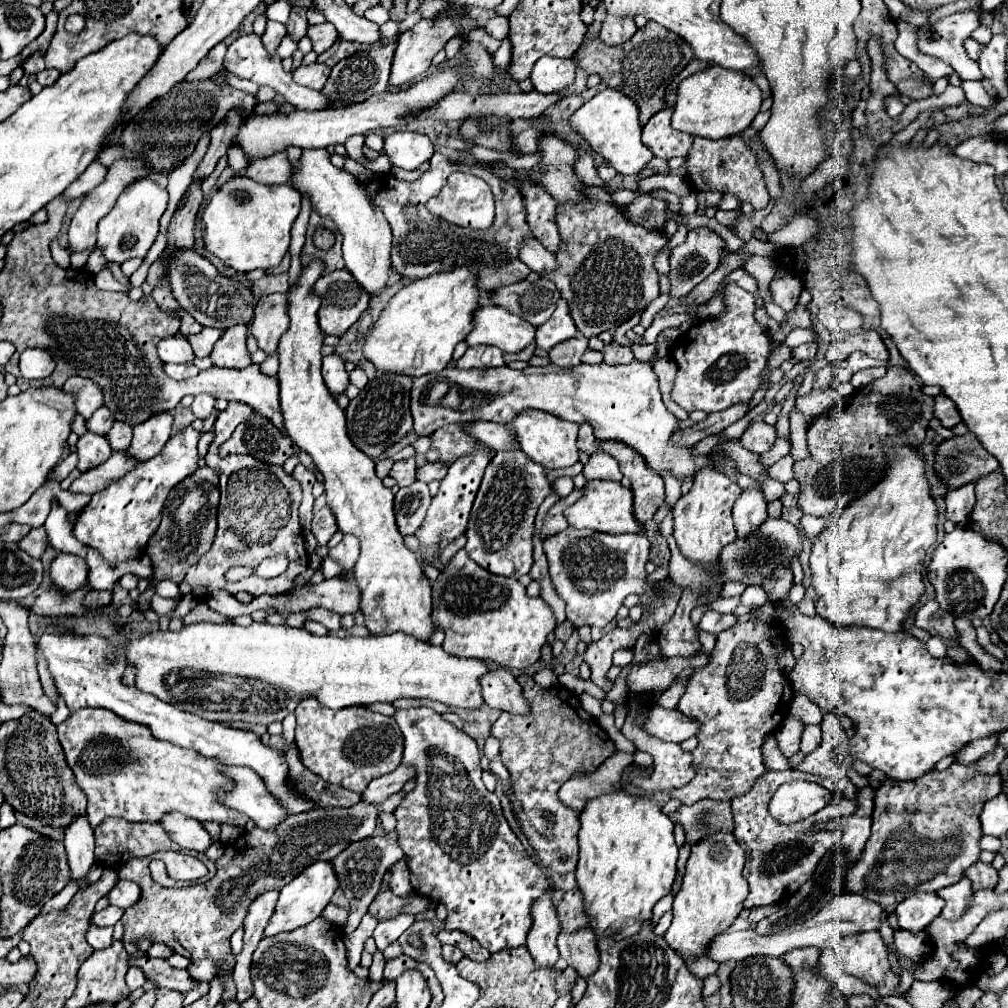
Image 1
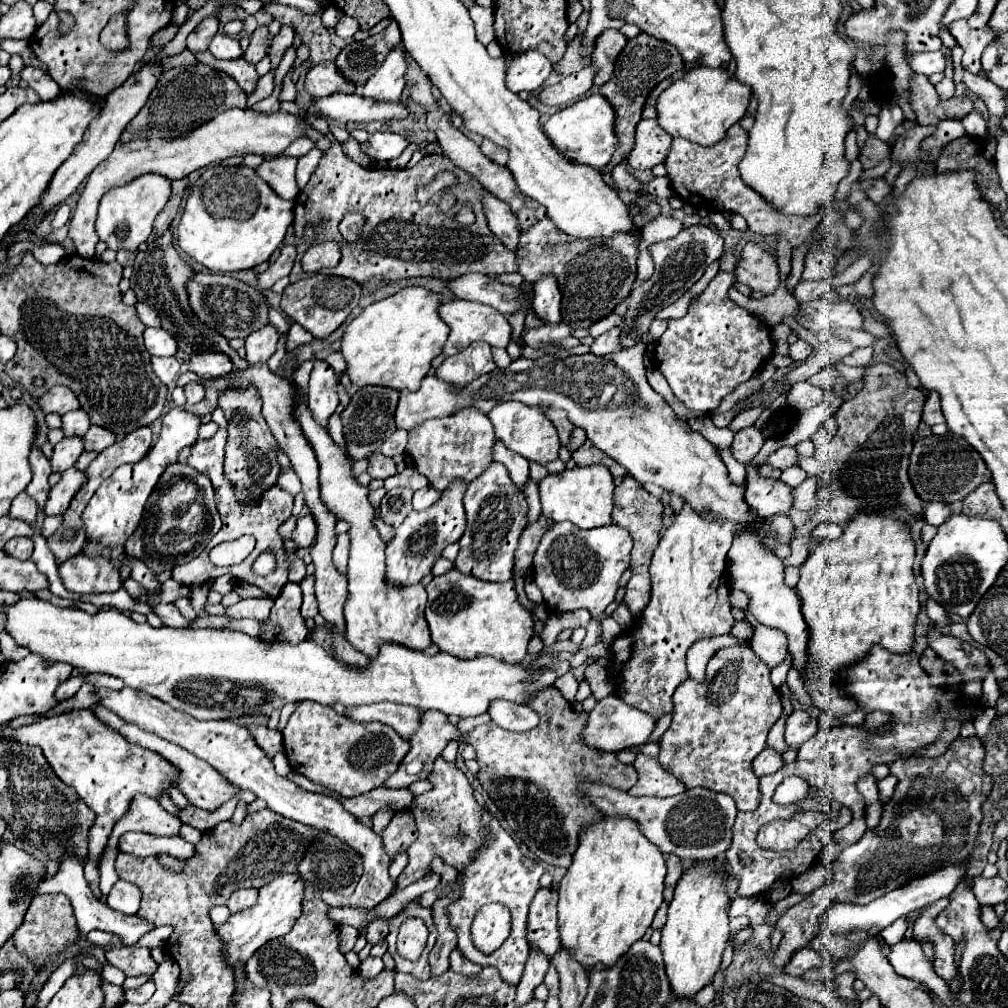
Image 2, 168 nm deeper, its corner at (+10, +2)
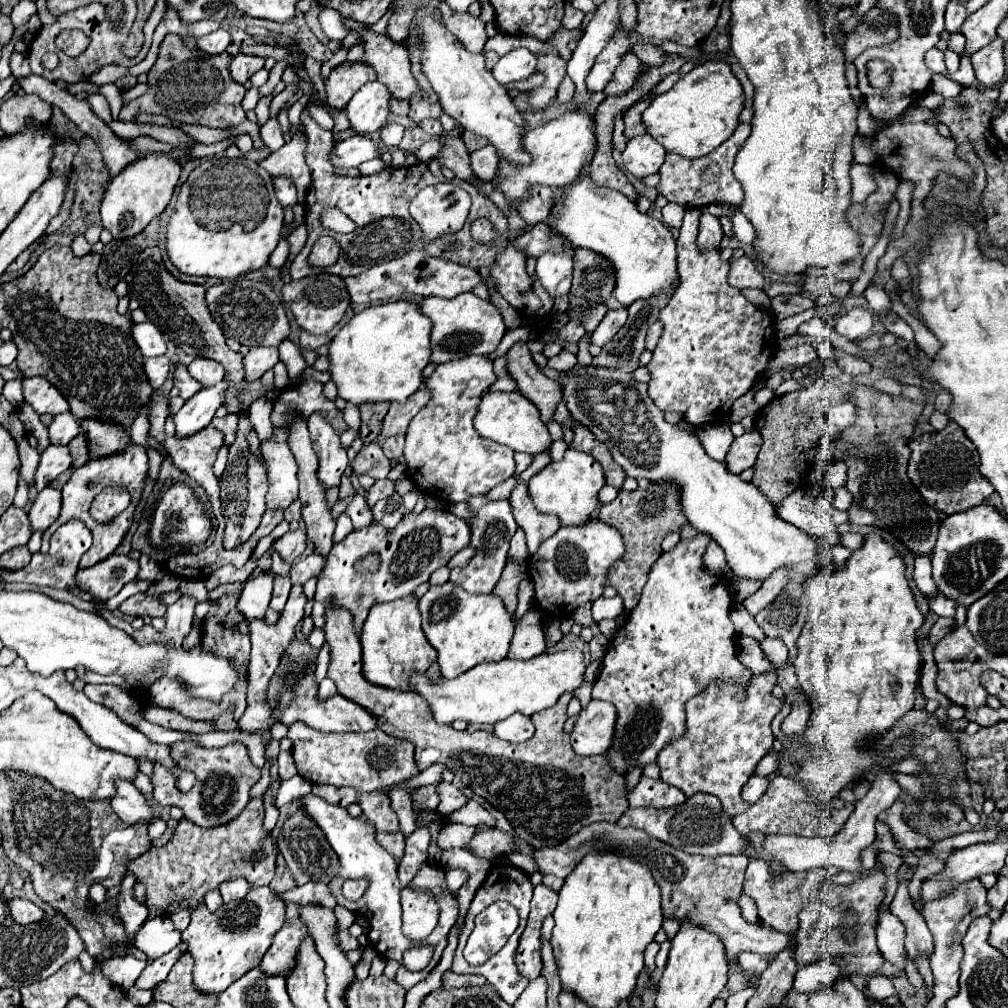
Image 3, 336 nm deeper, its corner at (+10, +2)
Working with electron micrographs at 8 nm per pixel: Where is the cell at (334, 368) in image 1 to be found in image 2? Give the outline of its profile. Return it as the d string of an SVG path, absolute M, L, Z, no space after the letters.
M314 362L314 370L310 374L310 392L308 392L308 408L314 414L314 420L320 426L328 426L328 418L334 414L338 406L338 394L336 394L336 374L334 370L324 362Z

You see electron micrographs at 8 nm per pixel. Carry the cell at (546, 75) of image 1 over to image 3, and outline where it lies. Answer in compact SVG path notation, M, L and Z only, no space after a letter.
M514 48L506 56L502 56L492 68L492 76L500 84L520 82L536 74L536 54L528 48Z

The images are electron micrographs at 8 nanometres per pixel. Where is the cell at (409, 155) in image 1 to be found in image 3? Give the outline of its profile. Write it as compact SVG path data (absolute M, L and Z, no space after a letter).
M352 136L342 140L330 152L332 164L342 168L358 168L360 164L374 158L380 158L380 146L370 136Z

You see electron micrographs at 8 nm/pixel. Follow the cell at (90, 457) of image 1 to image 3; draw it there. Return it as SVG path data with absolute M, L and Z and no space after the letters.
M50 444L40 458L38 470L36 470L36 490L40 492L44 486L48 486L52 480L56 480L64 470L68 470L72 464L72 458L68 454L66 446Z

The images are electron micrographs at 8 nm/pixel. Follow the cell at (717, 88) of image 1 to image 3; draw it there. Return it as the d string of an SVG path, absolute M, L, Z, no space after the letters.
M708 60L684 74L668 92L656 96L642 114L642 122L648 126L648 134L660 142L666 152L676 152L686 158L700 158L730 138L738 126L738 116L742 110L742 84L732 74L730 64Z

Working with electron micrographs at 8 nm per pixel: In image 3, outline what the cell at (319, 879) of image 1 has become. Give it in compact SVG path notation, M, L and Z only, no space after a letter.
M270 886L252 888L246 900L222 904L216 912L208 912L200 906L192 912L190 926L182 932L182 940L188 944L188 952L194 958L194 986L204 992L220 994L236 978L256 968L270 948L274 934L284 926L286 902Z

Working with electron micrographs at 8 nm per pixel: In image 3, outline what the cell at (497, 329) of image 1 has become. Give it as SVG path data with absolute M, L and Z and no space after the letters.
M472 292L460 294L452 300L426 298L420 304L420 310L434 322L430 362L436 362L436 364L456 360L468 354L490 354L498 348L502 336L506 334L506 326L504 326L500 310Z

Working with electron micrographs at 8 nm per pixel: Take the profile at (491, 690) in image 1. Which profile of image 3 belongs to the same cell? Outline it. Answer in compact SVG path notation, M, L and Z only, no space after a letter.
M512 714L506 720L500 720L494 724L494 734L508 742L524 742L524 740L532 738L534 724L524 714Z

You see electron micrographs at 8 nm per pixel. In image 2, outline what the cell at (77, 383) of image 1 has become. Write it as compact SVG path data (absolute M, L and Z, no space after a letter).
M54 386L50 388L46 394L42 394L38 398L38 406L44 414L56 412L56 414L66 414L70 410L78 410L80 404L76 402L76 394L72 394L72 390L68 390L66 386Z

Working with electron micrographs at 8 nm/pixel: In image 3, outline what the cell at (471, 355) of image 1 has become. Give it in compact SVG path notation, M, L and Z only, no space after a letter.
M476 354L438 364L426 380L426 388L432 390L432 398L416 418L412 418L404 446L408 478L420 492L446 502L464 502L474 494L492 490L514 474L514 452L508 446L482 438L474 430L474 414L482 392L494 382L496 374L492 370L492 360Z

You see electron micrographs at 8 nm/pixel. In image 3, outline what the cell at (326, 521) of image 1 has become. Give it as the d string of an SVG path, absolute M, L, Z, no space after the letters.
M300 528L294 532L286 532L280 540L276 540L274 550L280 552L280 556L286 562L294 562L306 548L306 532L302 532Z

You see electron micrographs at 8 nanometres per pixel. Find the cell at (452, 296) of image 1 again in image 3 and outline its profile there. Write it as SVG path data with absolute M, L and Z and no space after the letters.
M414 300L378 304L358 312L330 344L330 374L338 386L338 396L356 406L380 400L404 402L424 382L422 370L432 354L430 332L432 320L422 314Z

